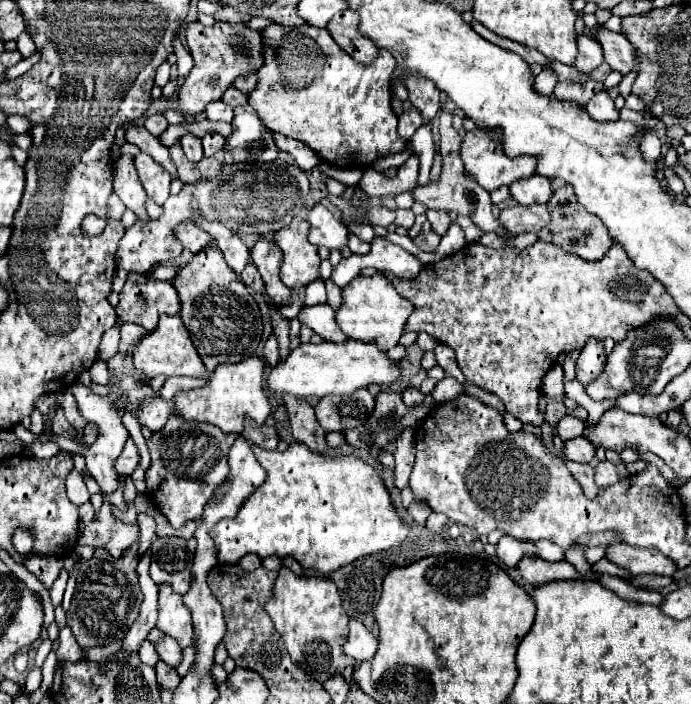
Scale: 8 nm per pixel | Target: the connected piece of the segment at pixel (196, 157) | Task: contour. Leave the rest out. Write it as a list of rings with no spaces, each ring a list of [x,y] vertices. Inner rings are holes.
[[[187,134],[187,136],[183,136],[183,138],[179,140],[179,144],[181,144],[181,148],[183,148],[183,152],[185,152],[187,160],[191,160],[191,162],[199,162],[199,160],[203,158],[201,138]]]

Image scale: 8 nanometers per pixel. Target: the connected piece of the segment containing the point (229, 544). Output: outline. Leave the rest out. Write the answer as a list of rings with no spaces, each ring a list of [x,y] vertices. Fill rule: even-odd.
[[[291,444],[285,452],[279,450],[263,450],[259,446],[251,446],[259,464],[267,472],[267,480],[243,502],[237,516],[231,520],[221,520],[215,524],[211,532],[217,558],[223,564],[237,564],[245,554],[253,552],[259,558],[279,556],[279,558],[295,558],[303,568],[311,568],[317,572],[333,572],[341,566],[355,562],[361,556],[399,548],[401,542],[409,534],[409,526],[397,516],[389,492],[383,486],[381,476],[375,468],[367,466],[363,460],[355,456],[323,456],[311,452],[305,444]]]

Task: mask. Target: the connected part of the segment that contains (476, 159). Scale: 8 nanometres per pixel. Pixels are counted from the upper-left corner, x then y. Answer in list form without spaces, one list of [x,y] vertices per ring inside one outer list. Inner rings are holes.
[[[475,128],[465,134],[463,146],[461,146],[461,158],[463,158],[465,170],[471,176],[475,176],[477,182],[485,190],[497,190],[499,186],[509,186],[515,180],[523,180],[527,176],[533,176],[535,164],[537,164],[537,160],[533,156],[519,156],[519,158],[505,156],[503,148],[499,148],[499,144],[495,144],[495,140],[491,140],[491,136],[487,136],[487,132],[483,132],[483,128]]]

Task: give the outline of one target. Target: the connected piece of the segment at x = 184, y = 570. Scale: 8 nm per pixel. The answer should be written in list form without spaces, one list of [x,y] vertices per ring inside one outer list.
[[[155,538],[151,544],[151,578],[157,584],[171,584],[179,594],[187,594],[193,580],[191,560],[193,554],[189,552],[185,538]]]

